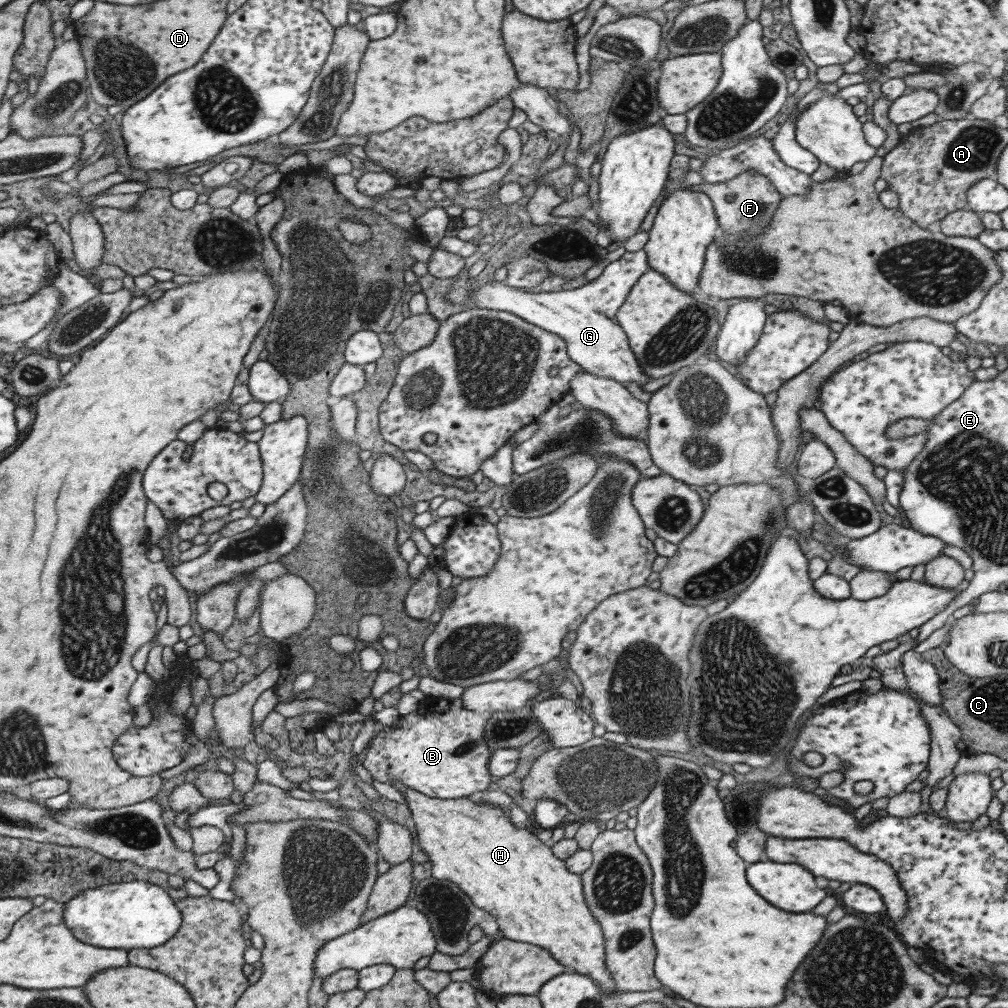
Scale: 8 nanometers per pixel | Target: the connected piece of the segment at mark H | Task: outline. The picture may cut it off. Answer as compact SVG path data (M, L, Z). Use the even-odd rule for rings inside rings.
M392 780L391 786L405 796L417 842L432 864L431 877L454 882L472 900L473 906L493 916L503 938L543 948L572 973L589 977L601 993L615 994L615 984L605 970L601 928L587 908L580 875L569 872L564 860L553 856L551 846L541 843L532 832L515 828L501 809L479 803L476 796L443 800L429 798L397 780Z

